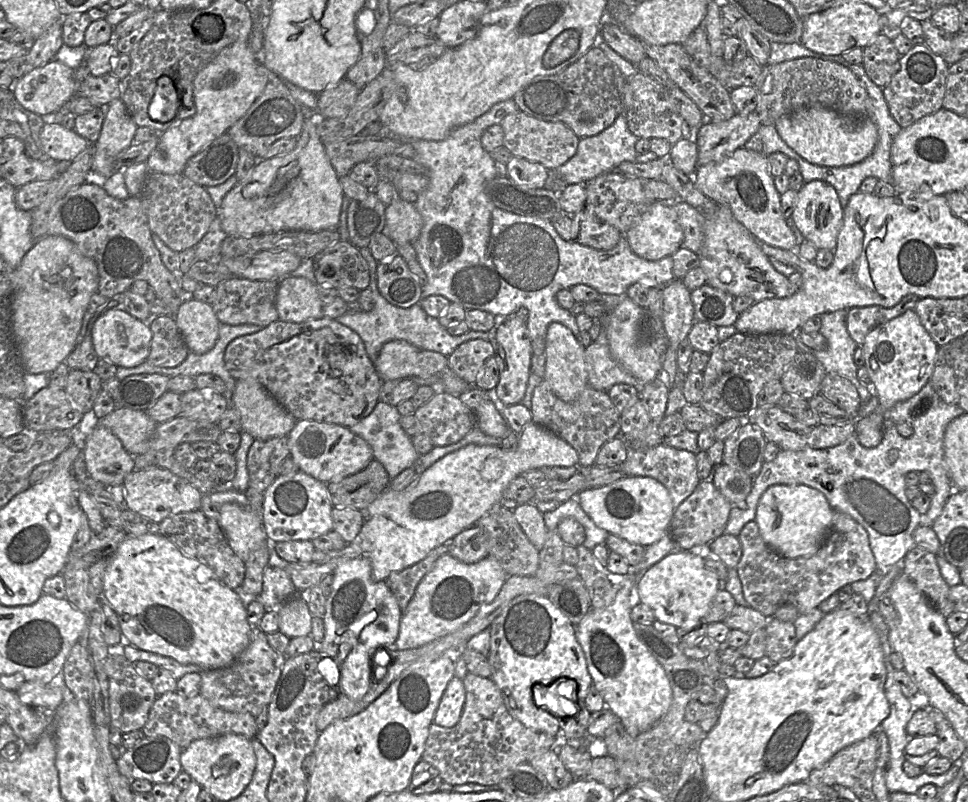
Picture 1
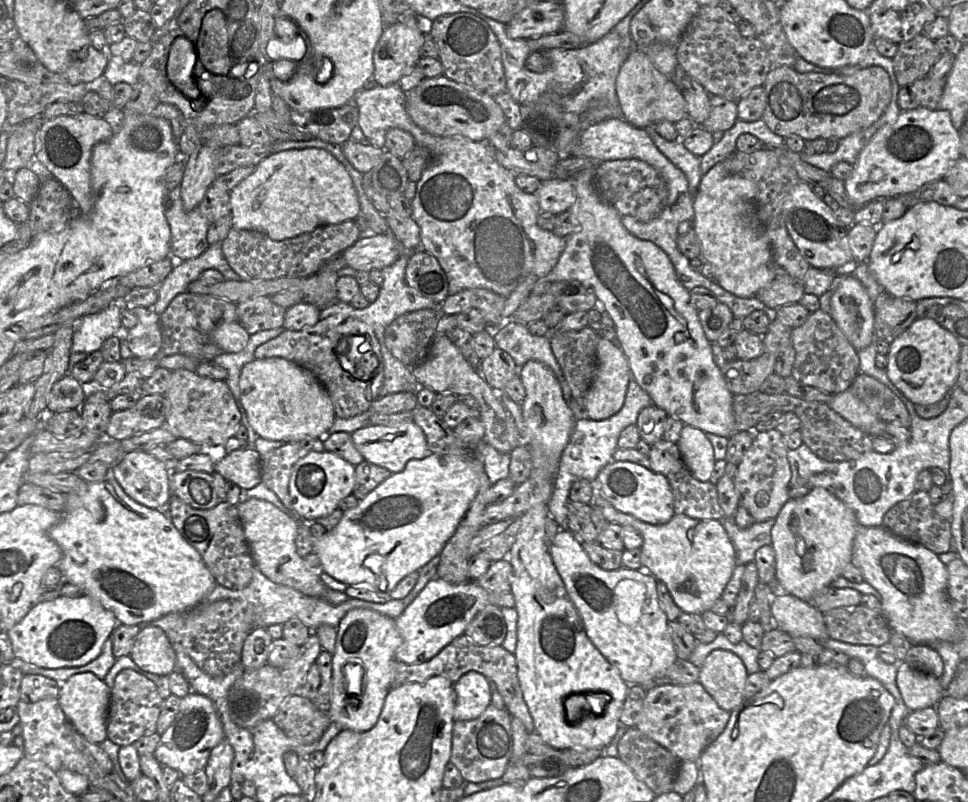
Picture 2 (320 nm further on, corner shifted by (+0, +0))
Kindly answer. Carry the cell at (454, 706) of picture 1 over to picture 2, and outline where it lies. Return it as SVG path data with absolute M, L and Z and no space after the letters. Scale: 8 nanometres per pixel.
M475 671L462 675L453 684L455 692L455 721L468 721L479 717L491 704L488 679Z

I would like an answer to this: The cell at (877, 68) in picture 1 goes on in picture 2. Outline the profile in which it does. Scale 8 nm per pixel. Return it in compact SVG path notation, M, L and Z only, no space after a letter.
M924 34L898 44L892 58L896 80L900 87L927 76L940 57L934 41Z

